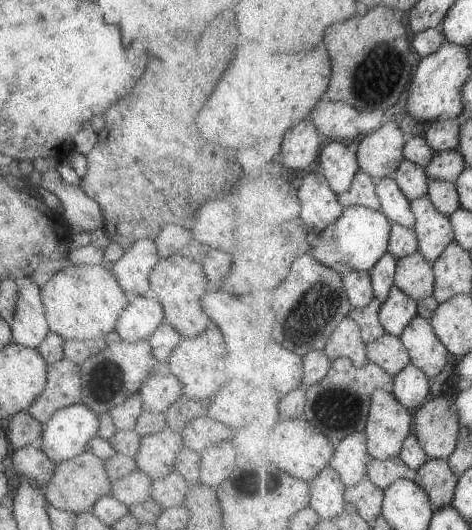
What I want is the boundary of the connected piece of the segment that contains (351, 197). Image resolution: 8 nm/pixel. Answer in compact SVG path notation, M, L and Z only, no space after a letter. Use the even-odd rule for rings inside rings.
M360 170L355 176L351 189L347 193L339 194L340 202L347 208L351 206L368 207L381 210L381 196L377 191L377 184L373 176Z

